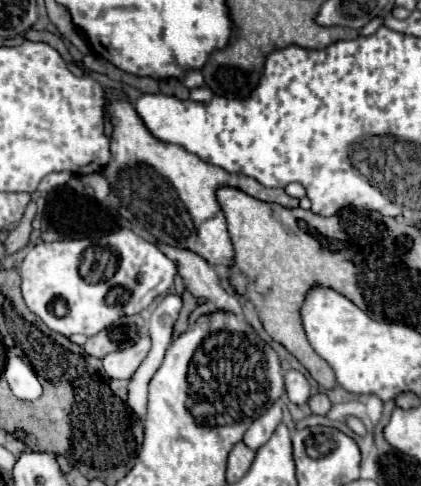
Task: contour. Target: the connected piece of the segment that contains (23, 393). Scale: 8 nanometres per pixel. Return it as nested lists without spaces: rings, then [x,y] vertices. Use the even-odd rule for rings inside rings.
[[[11,358],[5,368],[5,378],[11,386],[11,392],[21,400],[35,400],[41,396],[41,384],[31,366],[21,358]]]

